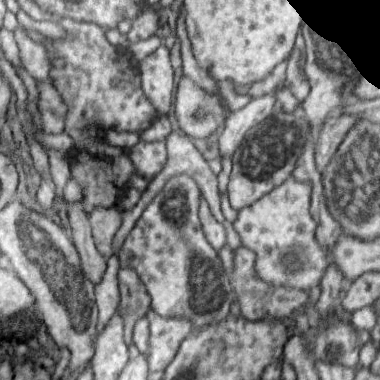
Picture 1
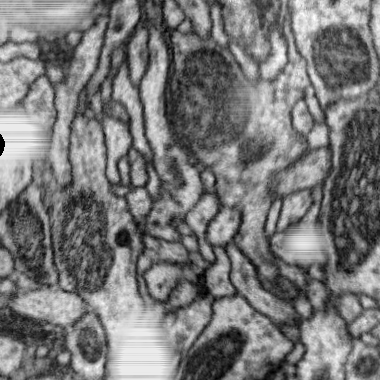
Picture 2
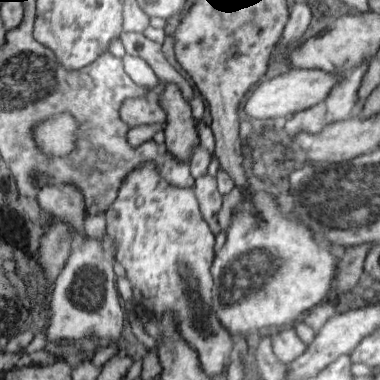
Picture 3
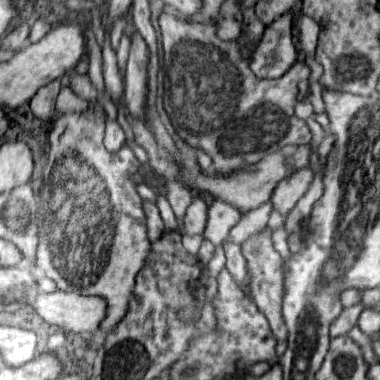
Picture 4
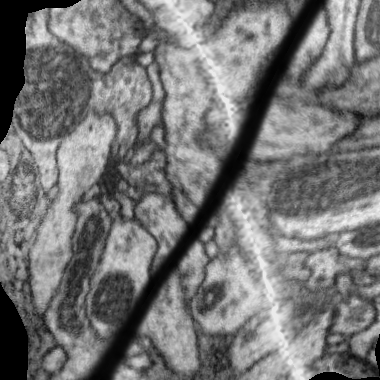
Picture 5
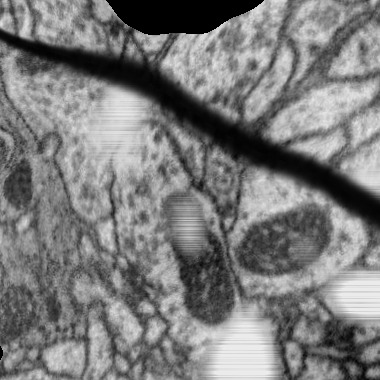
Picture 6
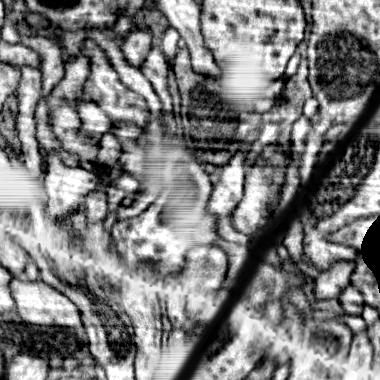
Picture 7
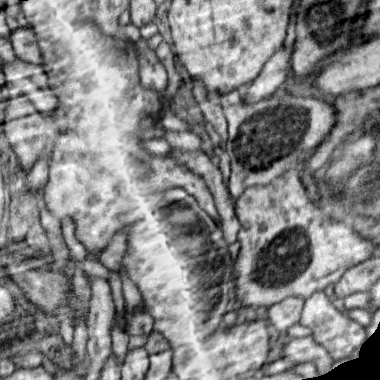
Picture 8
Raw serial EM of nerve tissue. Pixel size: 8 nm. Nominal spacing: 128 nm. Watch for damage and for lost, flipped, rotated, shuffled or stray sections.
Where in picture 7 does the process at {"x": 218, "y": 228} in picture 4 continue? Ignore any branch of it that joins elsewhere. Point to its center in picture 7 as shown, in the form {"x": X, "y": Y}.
{"x": 268, "y": 177}

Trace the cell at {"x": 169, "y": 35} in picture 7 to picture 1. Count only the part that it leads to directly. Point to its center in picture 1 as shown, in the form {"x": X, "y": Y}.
{"x": 157, "y": 75}

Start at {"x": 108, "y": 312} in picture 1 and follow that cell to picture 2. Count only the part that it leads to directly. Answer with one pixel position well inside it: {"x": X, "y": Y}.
{"x": 118, "y": 139}

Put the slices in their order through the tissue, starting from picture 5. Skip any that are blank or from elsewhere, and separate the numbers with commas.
5, 3, 6, 8, 1, 7, 2, 4

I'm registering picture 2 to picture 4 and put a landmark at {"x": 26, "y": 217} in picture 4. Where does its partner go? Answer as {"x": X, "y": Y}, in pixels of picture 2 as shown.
{"x": 33, "y": 223}

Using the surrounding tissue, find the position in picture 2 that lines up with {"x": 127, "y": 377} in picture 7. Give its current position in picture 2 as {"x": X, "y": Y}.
{"x": 93, "y": 365}

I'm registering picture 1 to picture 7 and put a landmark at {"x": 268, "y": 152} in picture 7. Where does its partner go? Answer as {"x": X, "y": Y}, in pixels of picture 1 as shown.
{"x": 264, "y": 137}

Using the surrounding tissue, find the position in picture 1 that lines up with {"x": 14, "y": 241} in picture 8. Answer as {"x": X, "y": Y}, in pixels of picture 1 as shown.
{"x": 19, "y": 221}

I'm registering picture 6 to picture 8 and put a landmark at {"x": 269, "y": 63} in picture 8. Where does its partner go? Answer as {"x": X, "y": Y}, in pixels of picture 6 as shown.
{"x": 258, "y": 100}

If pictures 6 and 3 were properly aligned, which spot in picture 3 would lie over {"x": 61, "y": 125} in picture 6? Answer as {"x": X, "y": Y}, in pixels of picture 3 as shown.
{"x": 43, "y": 157}

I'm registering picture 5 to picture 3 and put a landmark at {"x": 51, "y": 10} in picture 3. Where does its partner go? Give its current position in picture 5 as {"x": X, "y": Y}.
{"x": 72, "y": 11}

